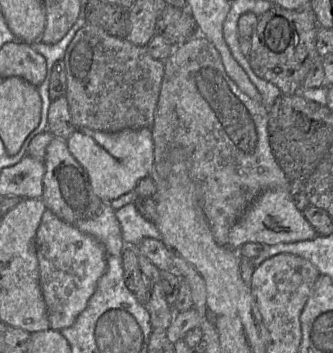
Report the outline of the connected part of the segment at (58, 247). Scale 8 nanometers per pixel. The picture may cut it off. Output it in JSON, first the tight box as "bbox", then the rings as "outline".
{"bbox":[35,209,106,331],"outline":[[[46,209],[42,215],[36,232],[35,248],[49,326],[52,330],[60,331],[72,326],[86,308],[99,279],[106,271],[105,252],[94,237],[64,222],[49,209]]]}

